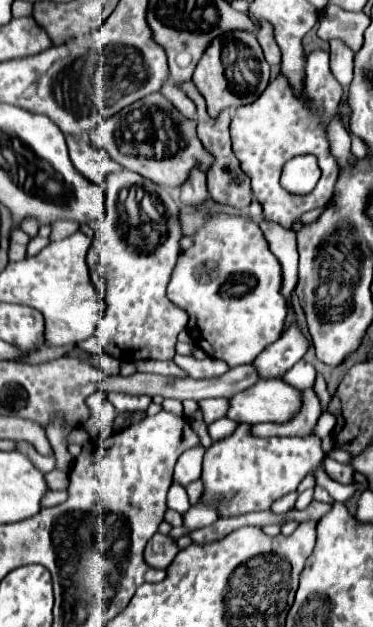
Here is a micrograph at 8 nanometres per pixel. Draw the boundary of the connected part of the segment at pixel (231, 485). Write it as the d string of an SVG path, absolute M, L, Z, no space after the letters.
M241 423L237 431L211 445L211 449L205 451L203 459L203 483L205 493L201 501L215 503L221 517L235 517L249 511L265 511L271 509L271 505L281 499L283 495L297 491L297 485L303 481L303 477L313 469L317 471L317 483L329 491L333 501L345 503L349 497L355 495L357 485L341 485L321 469L323 461L323 449L321 439L317 435L299 439L299 437L271 437L271 439L259 439L249 433L249 425Z

